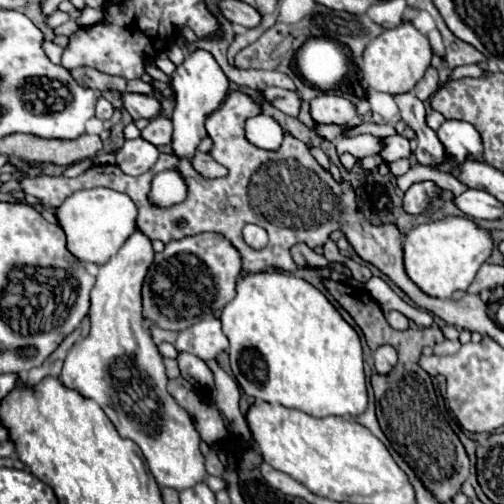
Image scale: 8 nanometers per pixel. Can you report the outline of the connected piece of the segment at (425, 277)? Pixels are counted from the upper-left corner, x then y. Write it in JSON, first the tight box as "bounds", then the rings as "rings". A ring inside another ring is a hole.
{"bounds":[404,217,494,299],"rings":[[[444,217],[422,223],[406,233],[404,267],[408,277],[430,297],[450,299],[454,291],[468,289],[478,269],[494,249],[492,233],[466,217]]]}

